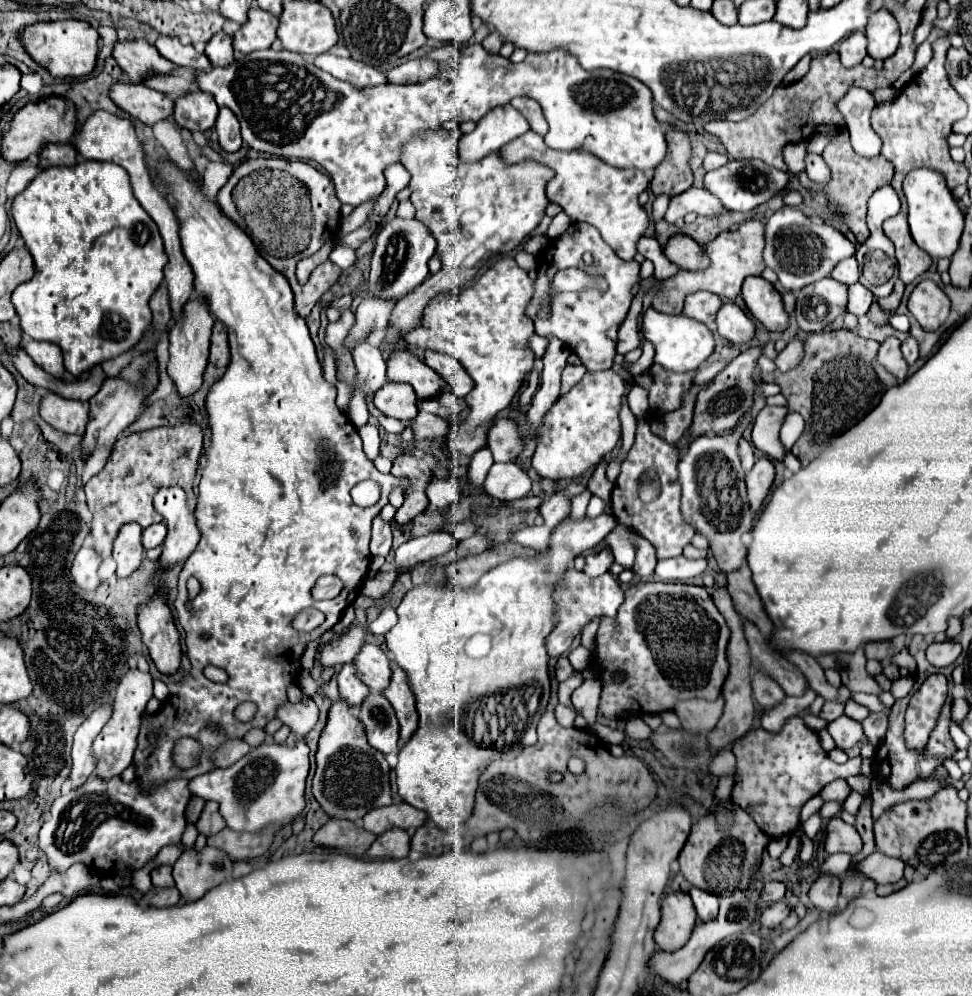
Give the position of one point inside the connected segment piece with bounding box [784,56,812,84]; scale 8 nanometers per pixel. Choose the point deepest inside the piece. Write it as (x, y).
(801, 68)

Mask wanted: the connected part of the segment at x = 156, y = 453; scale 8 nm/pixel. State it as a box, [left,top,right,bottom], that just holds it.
[86,422,202,558]

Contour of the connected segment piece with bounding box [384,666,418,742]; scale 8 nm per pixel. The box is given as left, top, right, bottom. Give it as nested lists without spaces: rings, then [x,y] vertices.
[[[394,666],[392,680],[390,680],[390,686],[384,690],[384,696],[390,700],[390,704],[396,710],[398,724],[400,724],[400,740],[406,742],[410,736],[414,736],[418,728],[418,712],[416,712],[414,694],[408,686],[406,674],[398,666]]]

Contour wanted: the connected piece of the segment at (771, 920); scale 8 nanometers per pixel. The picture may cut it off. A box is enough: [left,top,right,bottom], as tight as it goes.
[762,902,790,928]

